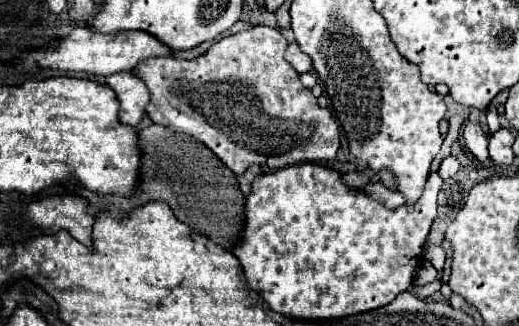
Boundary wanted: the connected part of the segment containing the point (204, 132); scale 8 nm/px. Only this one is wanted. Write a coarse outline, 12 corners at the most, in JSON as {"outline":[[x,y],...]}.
{"outline":[[258,25],[132,73],[234,175],[334,159],[332,109]]}

